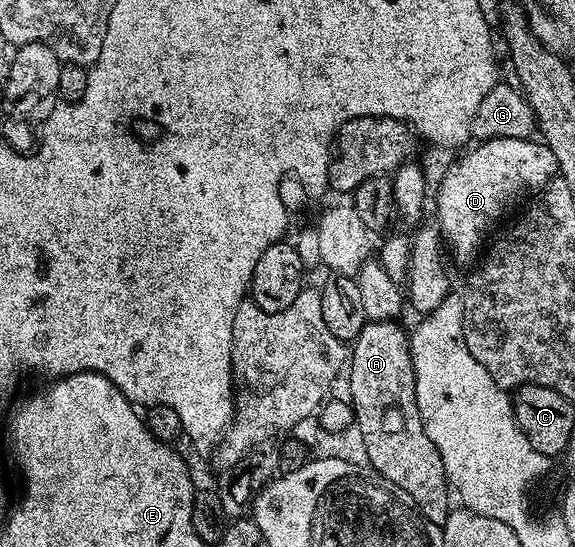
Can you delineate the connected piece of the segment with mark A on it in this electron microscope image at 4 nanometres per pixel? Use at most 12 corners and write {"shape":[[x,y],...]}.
{"shape":[[367,321],[348,400],[369,468],[441,527],[444,459],[418,414],[410,339]]}

